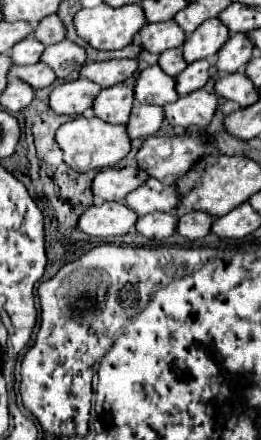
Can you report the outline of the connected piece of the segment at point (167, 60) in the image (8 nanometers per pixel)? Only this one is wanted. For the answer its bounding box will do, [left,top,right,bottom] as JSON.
[158,48,186,78]

